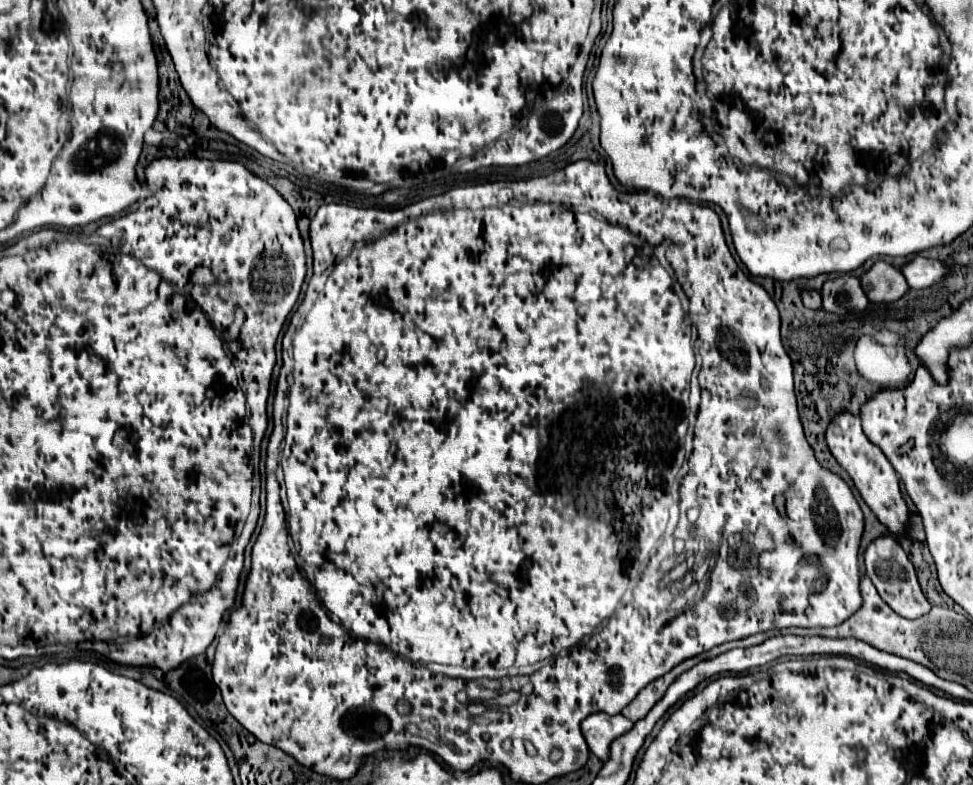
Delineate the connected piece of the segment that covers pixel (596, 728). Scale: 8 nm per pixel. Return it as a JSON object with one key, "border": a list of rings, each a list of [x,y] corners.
{"border":[[[595,712],[591,716],[587,716],[581,724],[583,728],[583,736],[589,744],[589,750],[601,758],[607,760],[609,758],[609,746],[615,738],[623,736],[625,732],[629,732],[633,728],[633,722],[627,720],[625,716],[617,714],[617,716],[609,716],[603,712]]]}

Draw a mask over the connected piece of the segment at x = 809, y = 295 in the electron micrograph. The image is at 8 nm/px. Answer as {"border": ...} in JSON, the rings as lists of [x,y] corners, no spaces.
{"border":[[[815,290],[803,292],[803,304],[811,310],[821,310],[821,294],[815,292]]]}

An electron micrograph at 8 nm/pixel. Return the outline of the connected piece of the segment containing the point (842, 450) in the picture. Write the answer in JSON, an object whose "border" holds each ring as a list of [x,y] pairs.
{"border":[[[839,414],[827,428],[827,444],[831,454],[837,458],[837,462],[845,468],[845,472],[851,476],[855,488],[859,490],[865,504],[873,510],[873,514],[879,518],[879,522],[899,538],[909,536],[909,510],[899,490],[899,478],[893,470],[891,462],[885,458],[881,448],[871,444],[867,436],[861,430],[861,420],[853,414]]]}

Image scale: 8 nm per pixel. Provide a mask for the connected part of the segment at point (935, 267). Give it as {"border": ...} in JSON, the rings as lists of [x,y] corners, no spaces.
{"border":[[[917,256],[911,262],[907,262],[901,268],[901,272],[905,274],[907,284],[911,288],[929,288],[929,286],[941,282],[943,278],[947,278],[949,268],[939,260],[929,260],[929,258]]]}

